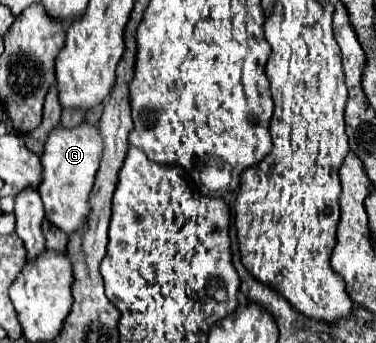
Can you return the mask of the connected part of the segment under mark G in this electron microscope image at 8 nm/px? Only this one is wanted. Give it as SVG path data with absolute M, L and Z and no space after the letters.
M82 122L76 128L68 130L62 124L58 124L48 134L44 152L40 156L42 182L38 186L38 192L46 208L46 218L66 234L72 234L74 230L78 230L86 214L90 212L88 196L94 186L94 176L98 172L100 158L102 158L102 136L98 132L98 126Z

